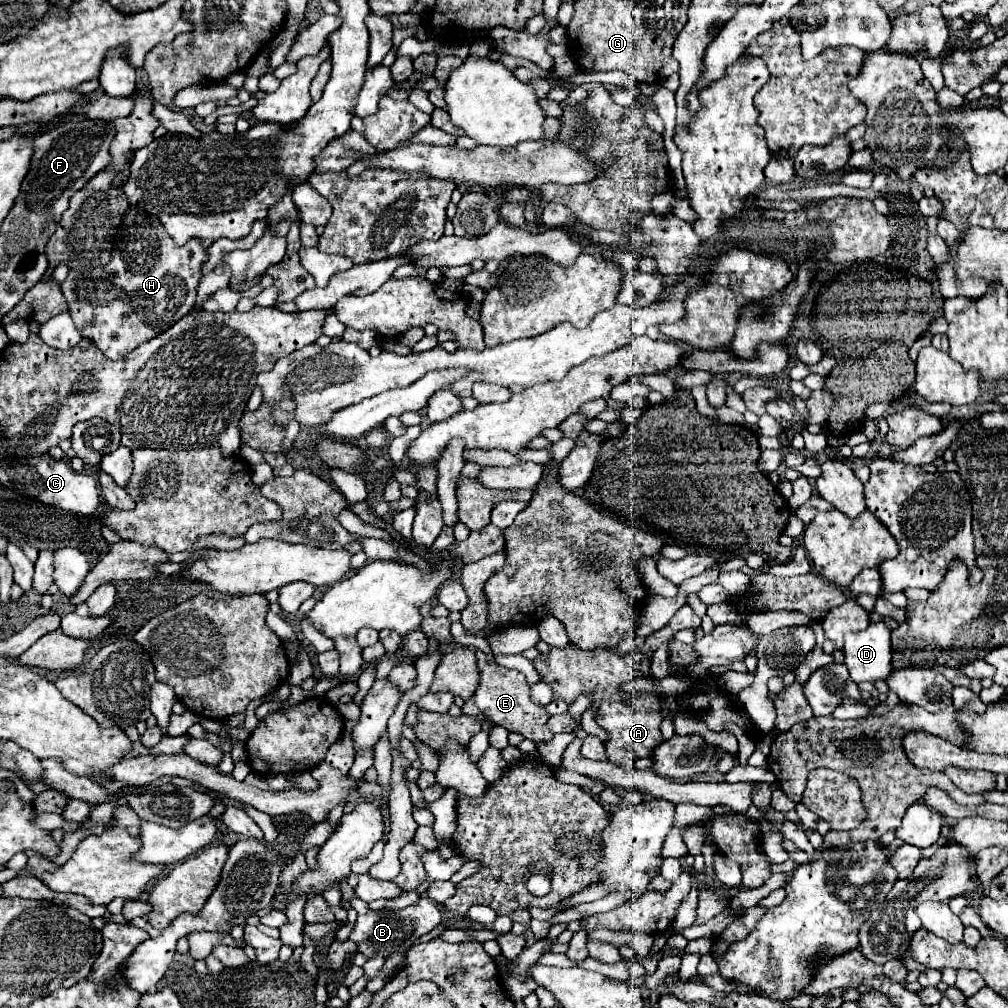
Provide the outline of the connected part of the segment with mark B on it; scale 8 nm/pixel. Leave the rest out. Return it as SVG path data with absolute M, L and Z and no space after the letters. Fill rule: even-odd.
M421 895L421 899L407 907L407 909L381 909L381 911L367 911L365 915L357 917L357 923L349 935L349 941L357 945L357 953L365 955L367 959L373 959L375 955L381 955L387 959L395 951L407 951L411 945L415 945L425 933L435 929L441 923L441 911L435 901L431 901L427 895Z

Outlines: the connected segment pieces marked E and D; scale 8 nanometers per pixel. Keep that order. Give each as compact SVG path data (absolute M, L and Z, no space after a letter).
M477 651L477 659L481 669L481 683L475 695L471 697L471 701L465 701L462 707L463 714L479 719L489 719L491 723L501 725L507 731L521 733L525 739L531 739L531 741L549 741L553 737L553 733L547 729L549 715L545 713L545 707L539 707L529 699L529 685L525 681L525 675L513 669L499 667L497 663L487 663L485 653L481 651Z
M871 623L865 631L845 635L845 667L855 683L887 679L891 675L891 631L885 623Z

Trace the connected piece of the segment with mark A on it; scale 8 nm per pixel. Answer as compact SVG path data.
M569 643L569 647L565 647L565 649L551 647L551 651L547 655L537 655L533 659L533 667L541 675L541 681L551 685L553 699L561 699L567 705L571 705L577 695L591 693L591 683L597 683L595 693L591 695L591 701L593 701L591 707L595 711L595 721L599 723L599 727L603 727L609 733L609 741L605 745L607 747L607 757L609 757L611 763L617 763L619 767L625 767L627 771L633 771L637 759L649 757L655 751L655 747L659 747L665 741L663 735L661 735L661 729L659 729L661 721L663 721L663 717L661 717L661 699L657 699L657 709L647 709L647 707L641 707L641 705L627 705L623 701L623 691L617 685L617 683L631 683L637 677L651 677L651 671L647 669L649 665L651 665L651 653L631 651L627 655L619 655L615 649L607 649L607 647L595 647L593 651L581 651L579 647L573 647L573 643Z

